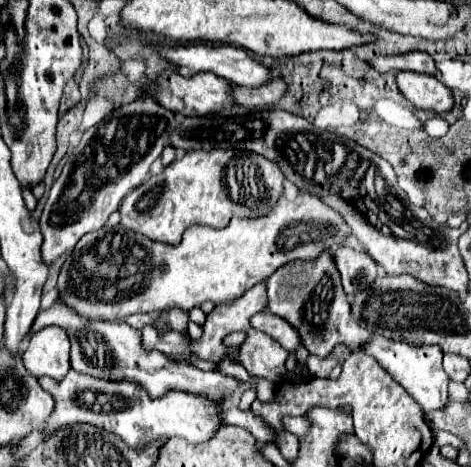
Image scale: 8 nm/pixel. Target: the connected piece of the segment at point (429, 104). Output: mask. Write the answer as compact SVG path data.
M400 71L400 73L396 73L396 81L398 81L402 95L416 109L430 109L436 113L448 113L454 107L452 91L432 75Z

